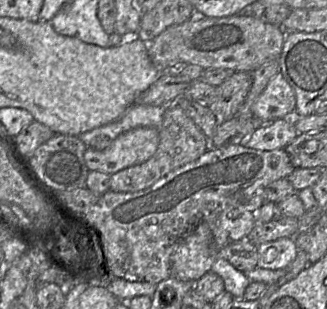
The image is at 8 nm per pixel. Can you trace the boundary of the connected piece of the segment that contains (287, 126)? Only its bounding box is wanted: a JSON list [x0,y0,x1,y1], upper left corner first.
[240,118,298,151]

